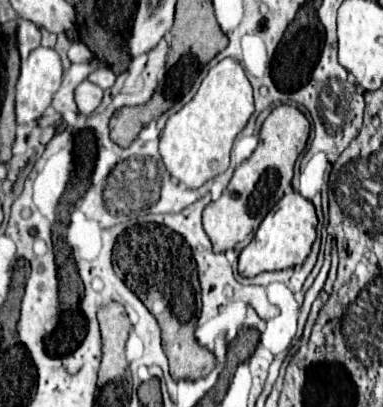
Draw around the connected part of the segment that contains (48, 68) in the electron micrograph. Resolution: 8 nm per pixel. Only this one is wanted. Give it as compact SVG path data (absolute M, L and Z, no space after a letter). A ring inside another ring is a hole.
M35 48L29 54L17 80L17 124L31 124L43 116L61 86L61 76L61 58L53 48Z

